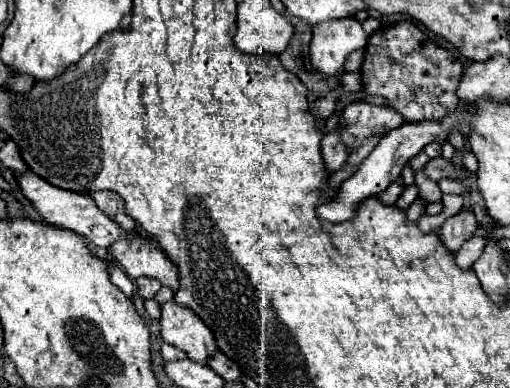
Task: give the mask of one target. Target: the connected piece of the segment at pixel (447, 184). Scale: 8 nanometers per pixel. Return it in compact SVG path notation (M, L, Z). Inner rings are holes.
M442 178L442 180L438 182L438 186L440 186L440 190L442 190L444 194L462 194L462 192L464 192L464 186L462 186L460 182L452 180L452 178Z

